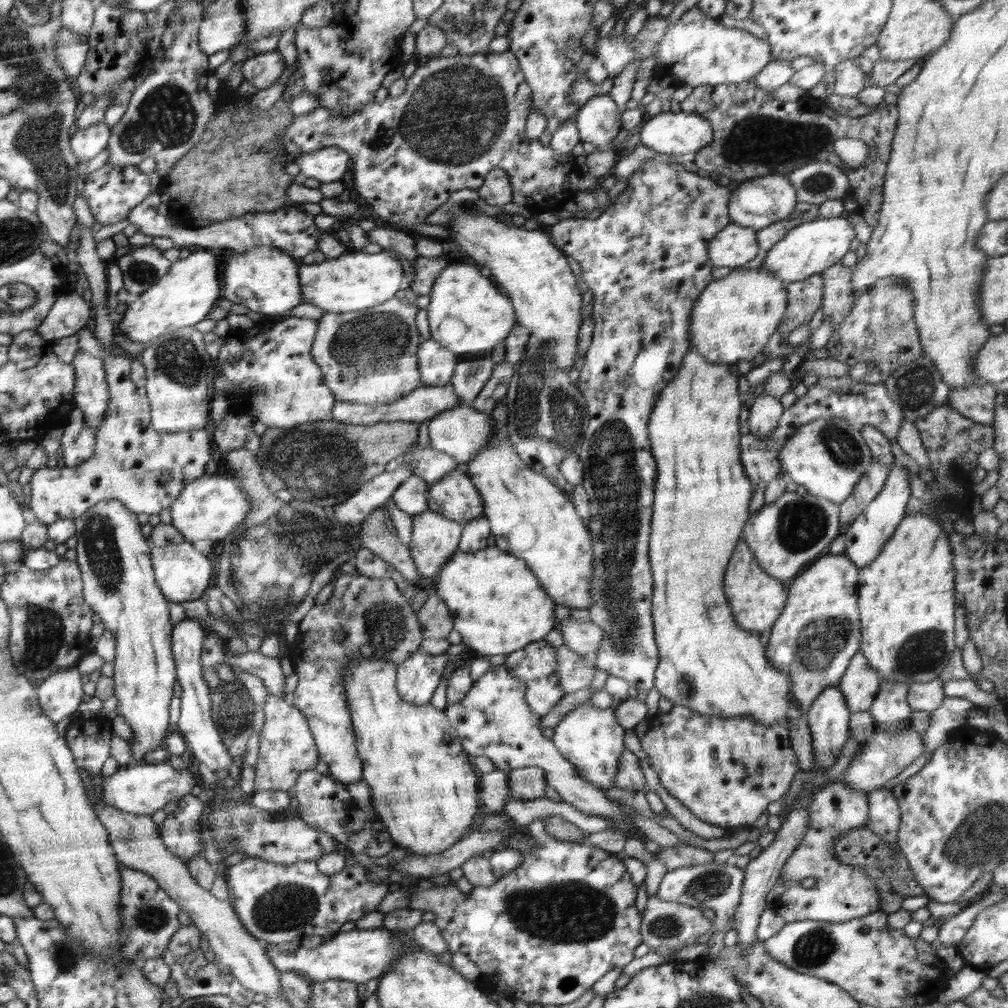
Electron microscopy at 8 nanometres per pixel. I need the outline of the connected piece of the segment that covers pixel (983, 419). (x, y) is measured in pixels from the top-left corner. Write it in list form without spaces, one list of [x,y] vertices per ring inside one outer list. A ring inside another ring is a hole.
[[[991,383],[961,386],[949,392],[946,404],[974,422],[992,425],[996,395]]]

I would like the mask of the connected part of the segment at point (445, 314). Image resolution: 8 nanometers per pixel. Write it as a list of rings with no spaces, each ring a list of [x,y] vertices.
[[[469,261],[448,263],[434,281],[430,289],[430,304],[425,309],[428,314],[428,324],[431,338],[439,342],[444,348],[451,350],[461,358],[480,358],[484,353],[489,353],[504,341],[515,325],[515,310],[508,296],[500,294],[492,278],[483,276],[477,264]]]

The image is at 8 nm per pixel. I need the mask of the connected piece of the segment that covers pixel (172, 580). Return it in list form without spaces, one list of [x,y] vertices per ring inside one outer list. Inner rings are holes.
[[[189,541],[166,547],[154,546],[152,552],[154,573],[157,574],[157,582],[161,587],[161,591],[172,602],[181,603],[182,601],[196,600],[210,586],[212,564]]]

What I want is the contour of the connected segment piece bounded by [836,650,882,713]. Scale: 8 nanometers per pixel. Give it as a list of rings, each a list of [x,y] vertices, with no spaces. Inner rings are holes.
[[[859,650],[851,658],[846,672],[836,685],[851,713],[864,712],[871,707],[879,691],[881,679],[878,671],[867,663],[866,657]]]

